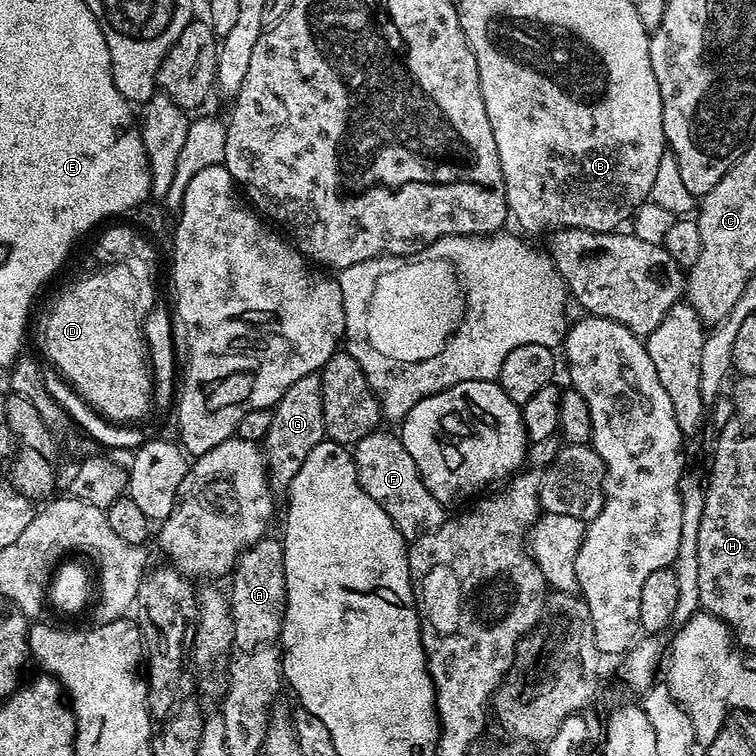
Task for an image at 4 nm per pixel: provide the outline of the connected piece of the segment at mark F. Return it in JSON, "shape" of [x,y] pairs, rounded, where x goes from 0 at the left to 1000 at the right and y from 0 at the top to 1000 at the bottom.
{"shape":[[[508,570],[491,571],[468,590],[476,644],[505,669],[505,675],[511,675],[511,680],[516,680],[536,716],[544,717],[587,692],[590,672],[574,659],[574,653],[569,653],[569,648],[563,648],[553,616],[548,616],[548,606],[542,606],[537,590],[532,590],[528,575],[519,573],[517,577]]]}

